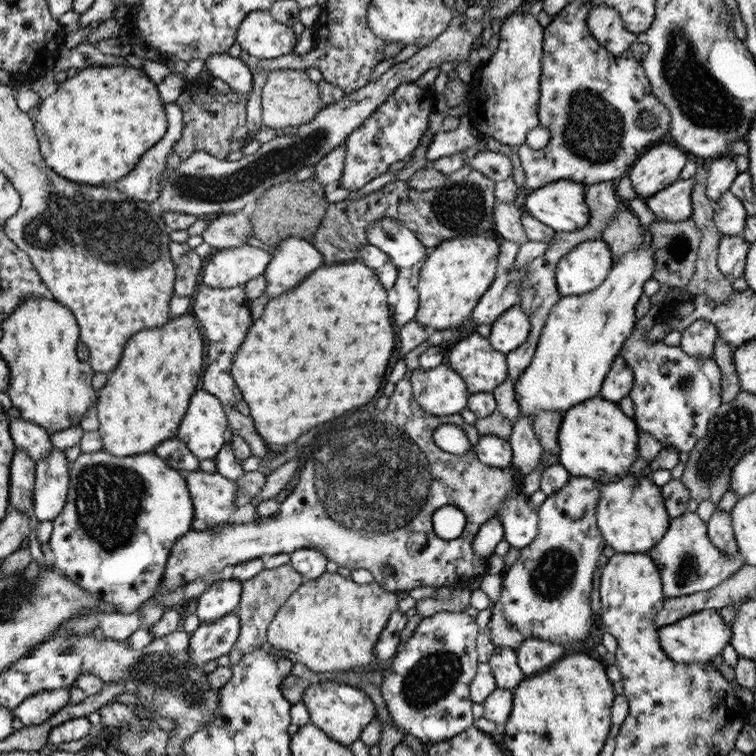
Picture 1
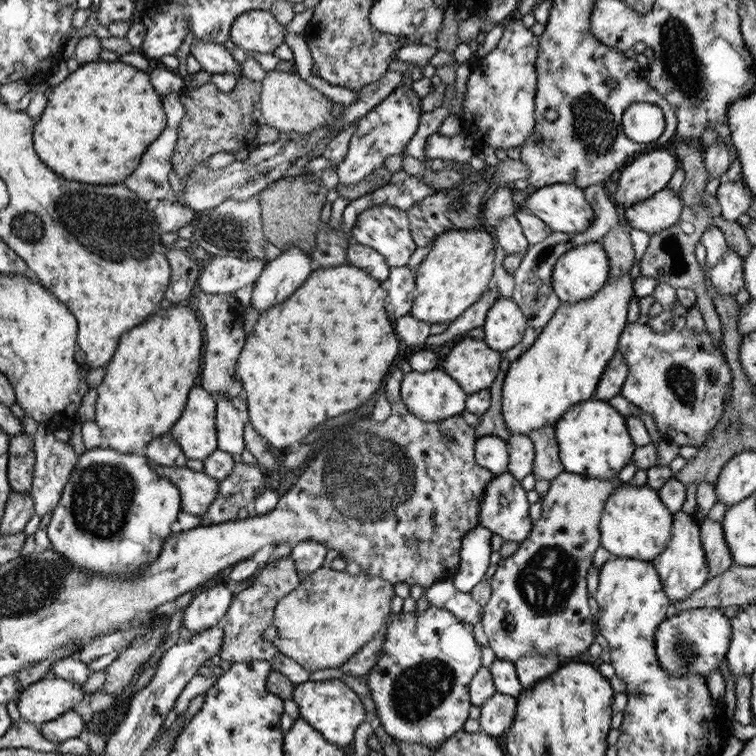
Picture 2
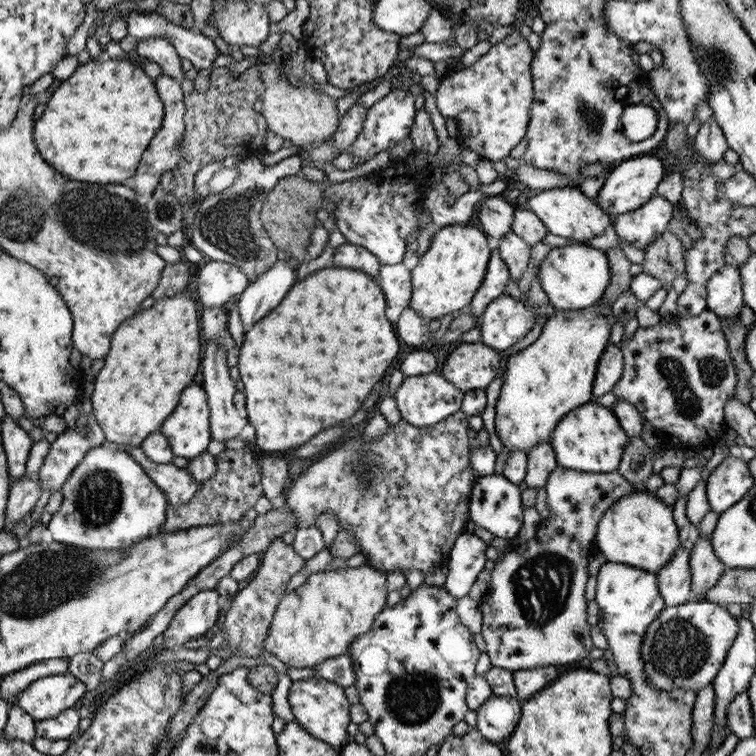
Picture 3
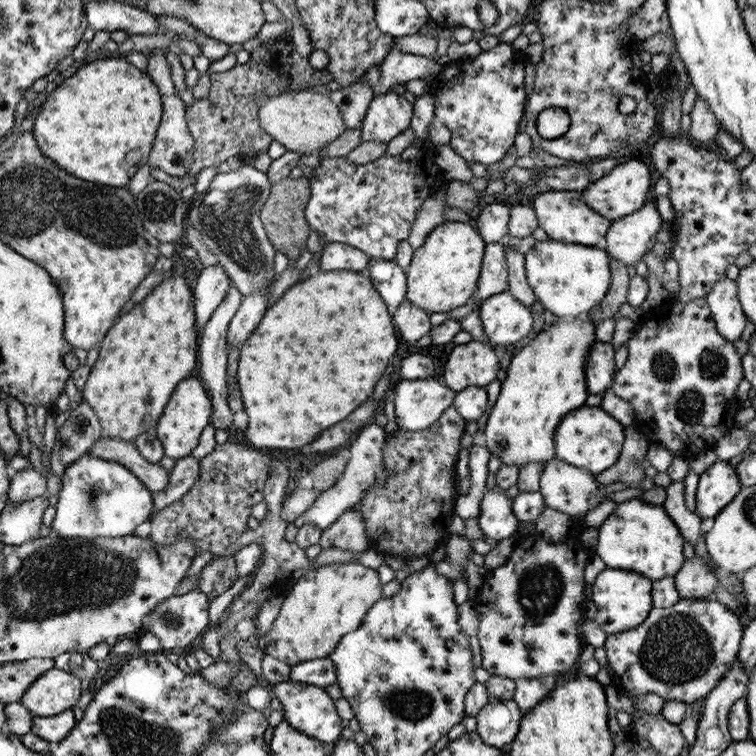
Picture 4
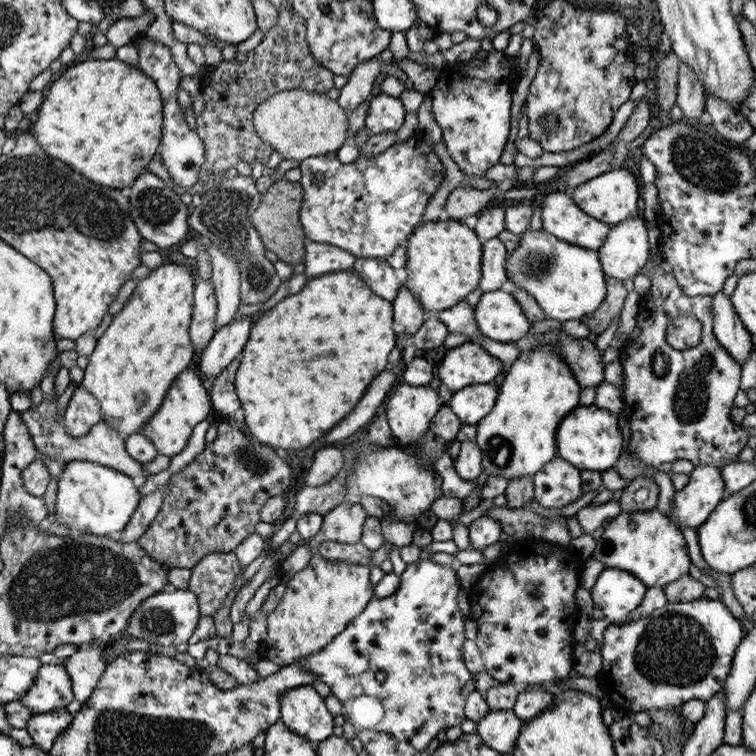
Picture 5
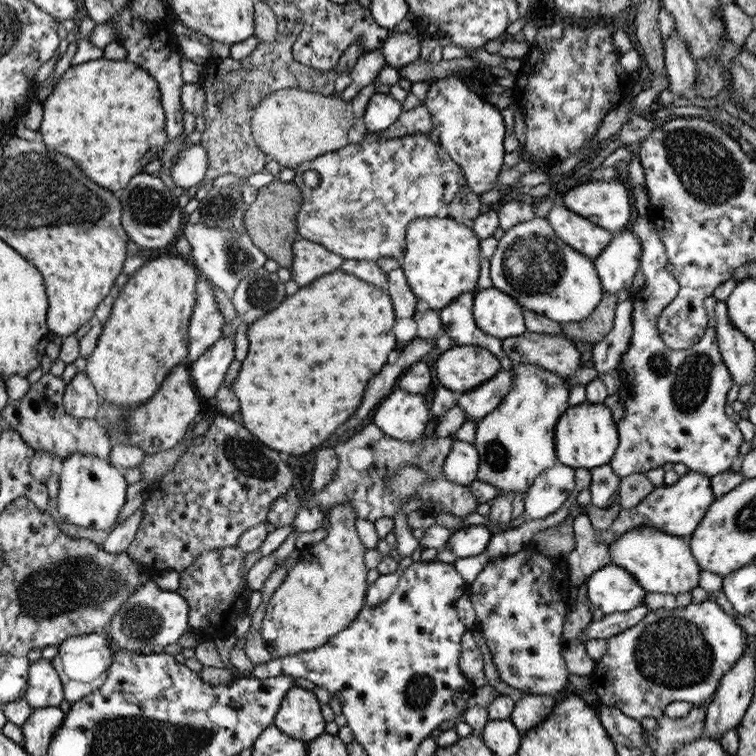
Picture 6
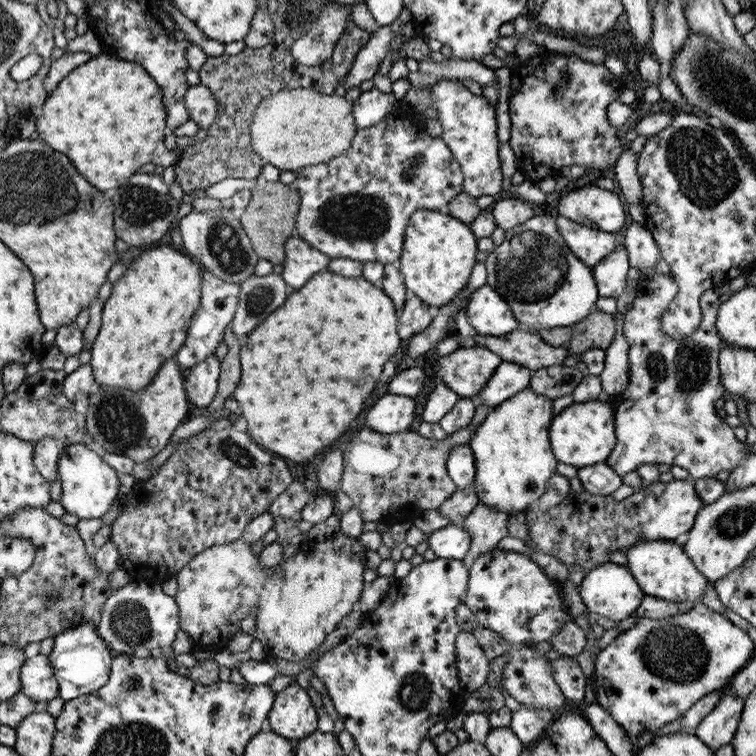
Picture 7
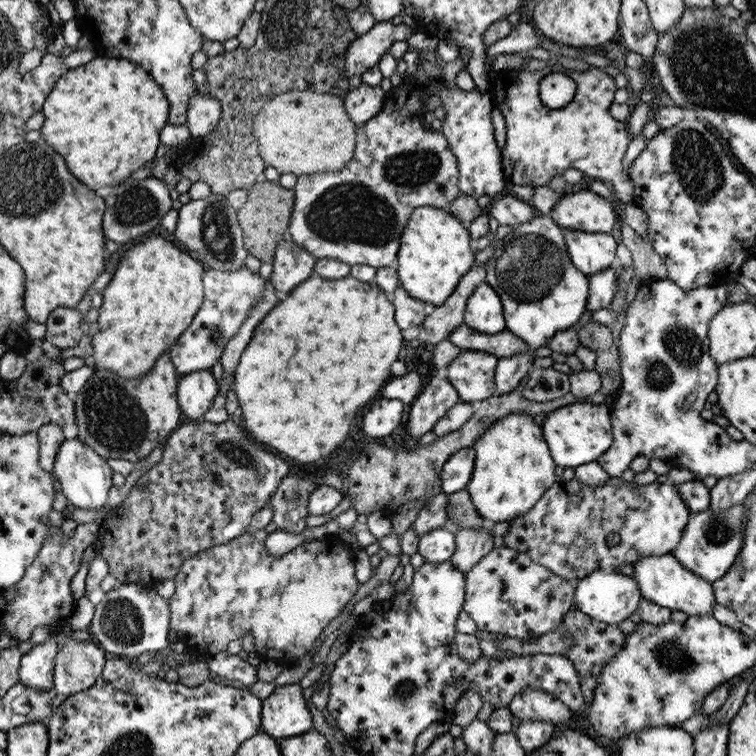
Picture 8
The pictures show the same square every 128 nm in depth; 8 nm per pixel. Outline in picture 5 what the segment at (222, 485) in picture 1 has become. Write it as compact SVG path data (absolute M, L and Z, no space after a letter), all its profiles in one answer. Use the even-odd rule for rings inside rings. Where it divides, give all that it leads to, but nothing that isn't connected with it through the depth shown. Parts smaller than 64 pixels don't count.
M56 395L51 398L43 397L37 405L33 404L28 410L19 412L21 419L29 427L39 454L43 454L43 456L47 456L47 458L52 460L63 461L65 464L68 461L87 460L109 465L114 469L125 472L128 476L134 477L134 480L139 480L137 482L139 487L143 486L148 477L151 476L148 472L144 471L142 462L134 460L126 452L126 447L124 446L125 439L120 437L118 430L113 429L109 424L101 420L98 424L91 426L84 436L73 437L66 432L63 419L61 421L56 419L58 412L60 410L58 409Z

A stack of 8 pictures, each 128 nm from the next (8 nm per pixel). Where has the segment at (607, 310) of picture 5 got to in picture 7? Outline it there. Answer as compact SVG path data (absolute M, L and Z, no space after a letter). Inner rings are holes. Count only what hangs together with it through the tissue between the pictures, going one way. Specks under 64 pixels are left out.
M594 309L584 322L573 324L571 331L567 357L590 349L604 352L612 344L617 332L613 315L601 313L597 309Z

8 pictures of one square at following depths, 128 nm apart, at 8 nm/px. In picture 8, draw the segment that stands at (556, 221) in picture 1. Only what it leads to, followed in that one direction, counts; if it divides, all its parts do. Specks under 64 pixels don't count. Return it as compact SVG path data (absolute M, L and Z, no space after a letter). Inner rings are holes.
M563 228L566 248L574 266L586 275L617 264L615 233L582 232Z

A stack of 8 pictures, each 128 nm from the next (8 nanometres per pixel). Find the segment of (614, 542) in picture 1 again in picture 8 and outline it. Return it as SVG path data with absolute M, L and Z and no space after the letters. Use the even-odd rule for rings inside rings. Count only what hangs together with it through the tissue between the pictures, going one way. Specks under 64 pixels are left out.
M672 552L662 556L643 556L634 566L633 577L638 583L643 599L670 609L671 612L684 612L688 617L712 615L716 603L711 583L694 574L690 569L684 568Z

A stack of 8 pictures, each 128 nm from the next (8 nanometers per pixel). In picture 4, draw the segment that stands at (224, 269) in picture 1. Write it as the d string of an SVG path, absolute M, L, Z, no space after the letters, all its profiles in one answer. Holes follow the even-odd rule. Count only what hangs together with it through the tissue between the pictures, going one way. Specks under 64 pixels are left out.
M220 264L204 267L195 281L194 296L198 296L198 300L194 300L194 304L198 304L198 330L202 331L225 300L232 282Z

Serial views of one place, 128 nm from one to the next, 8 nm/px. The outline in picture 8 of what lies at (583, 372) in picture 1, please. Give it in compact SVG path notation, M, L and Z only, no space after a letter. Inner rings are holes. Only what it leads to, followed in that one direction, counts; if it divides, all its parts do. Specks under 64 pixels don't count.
M510 413L494 421L473 444L474 470L466 490L478 514L494 524L528 513L558 478L554 475L557 464L551 457L541 426L534 423L533 417L526 413Z

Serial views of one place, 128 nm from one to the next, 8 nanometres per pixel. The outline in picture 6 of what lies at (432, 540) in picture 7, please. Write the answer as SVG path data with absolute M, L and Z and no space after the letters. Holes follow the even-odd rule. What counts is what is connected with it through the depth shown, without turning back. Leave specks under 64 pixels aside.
M467 525L458 529L447 540L447 545L457 558L476 556L487 548L492 535L492 531L484 525Z

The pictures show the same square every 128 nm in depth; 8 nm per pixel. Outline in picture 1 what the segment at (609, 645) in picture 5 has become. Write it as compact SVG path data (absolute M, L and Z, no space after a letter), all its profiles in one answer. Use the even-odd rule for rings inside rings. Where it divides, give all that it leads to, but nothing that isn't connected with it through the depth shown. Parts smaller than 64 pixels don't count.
M715 609L694 612L694 614L690 614L687 618L660 627L658 630L658 638L662 651L664 651L670 660L680 665L711 662L726 648L726 645L732 639L731 634L731 628L726 626L720 612Z

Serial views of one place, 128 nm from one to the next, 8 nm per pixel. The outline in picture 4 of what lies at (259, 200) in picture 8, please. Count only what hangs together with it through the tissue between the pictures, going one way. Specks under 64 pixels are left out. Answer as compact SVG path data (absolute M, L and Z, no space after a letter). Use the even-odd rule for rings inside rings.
M305 177L280 180L272 185L267 201L259 212L267 237L271 240L276 251L280 251L290 261L297 261L307 249L306 240L311 227L305 219L305 208L310 200L310 182Z

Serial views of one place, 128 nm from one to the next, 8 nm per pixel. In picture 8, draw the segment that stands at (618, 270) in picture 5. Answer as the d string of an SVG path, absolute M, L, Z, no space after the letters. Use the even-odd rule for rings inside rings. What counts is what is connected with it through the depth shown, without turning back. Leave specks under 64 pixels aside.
M616 266L589 275L587 310L607 308L617 291Z

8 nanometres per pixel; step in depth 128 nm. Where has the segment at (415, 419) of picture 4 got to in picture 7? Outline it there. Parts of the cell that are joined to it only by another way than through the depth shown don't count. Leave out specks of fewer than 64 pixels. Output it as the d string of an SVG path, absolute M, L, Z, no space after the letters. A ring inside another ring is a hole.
M396 394L382 396L366 414L366 426L382 434L410 431L414 422L414 399Z

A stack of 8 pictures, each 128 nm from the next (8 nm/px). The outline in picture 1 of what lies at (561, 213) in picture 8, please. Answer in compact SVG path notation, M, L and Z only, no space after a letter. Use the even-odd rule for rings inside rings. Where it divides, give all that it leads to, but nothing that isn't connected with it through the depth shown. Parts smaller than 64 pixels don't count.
M659 143L644 152L626 176L632 181L636 194L648 198L679 180L690 157L684 150Z

